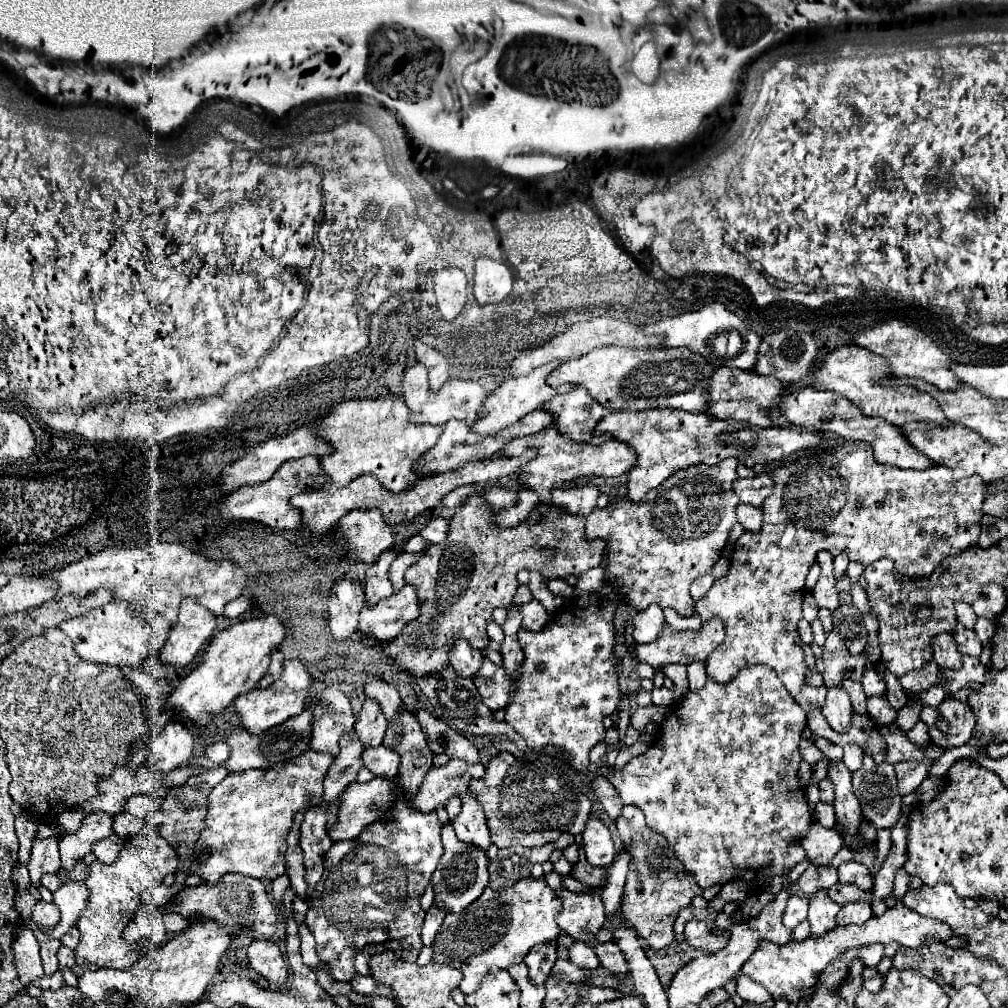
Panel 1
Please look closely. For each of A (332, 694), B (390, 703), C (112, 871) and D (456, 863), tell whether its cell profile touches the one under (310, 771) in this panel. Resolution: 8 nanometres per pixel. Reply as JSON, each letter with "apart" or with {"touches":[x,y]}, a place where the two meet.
{"A":{"touches":[321,752]},"B":"apart","C":{"touches":[176,860]},"D":"apart"}

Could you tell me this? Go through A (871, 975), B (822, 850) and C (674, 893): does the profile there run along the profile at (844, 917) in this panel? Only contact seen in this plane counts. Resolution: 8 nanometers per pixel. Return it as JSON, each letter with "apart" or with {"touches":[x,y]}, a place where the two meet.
{"A":"apart","B":"apart","C":"apart"}

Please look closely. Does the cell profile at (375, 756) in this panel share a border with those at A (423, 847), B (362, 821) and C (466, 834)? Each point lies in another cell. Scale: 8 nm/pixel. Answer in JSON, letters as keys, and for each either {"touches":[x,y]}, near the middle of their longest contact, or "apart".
{"A":"apart","B":{"touches":[386,776]},"C":"apart"}

